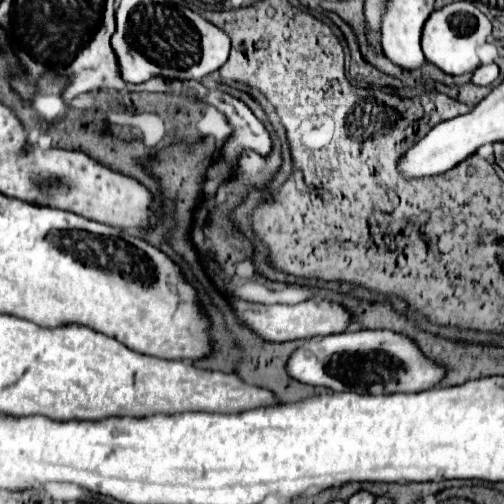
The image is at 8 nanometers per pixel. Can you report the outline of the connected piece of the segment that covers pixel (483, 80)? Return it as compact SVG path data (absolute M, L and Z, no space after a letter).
M494 62L478 66L472 74L472 82L478 86L490 86L496 78L498 78L498 66Z

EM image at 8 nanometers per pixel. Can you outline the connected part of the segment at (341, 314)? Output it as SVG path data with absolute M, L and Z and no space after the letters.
M234 300L232 306L238 312L238 318L250 326L258 336L270 342L286 342L286 340L306 340L314 336L326 336L326 334L340 334L346 332L352 324L352 312L348 312L344 306L334 304L330 300L306 300L294 306L288 304L258 304L258 302L246 302L246 300Z

